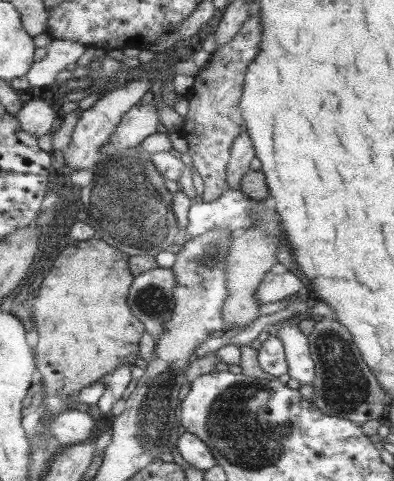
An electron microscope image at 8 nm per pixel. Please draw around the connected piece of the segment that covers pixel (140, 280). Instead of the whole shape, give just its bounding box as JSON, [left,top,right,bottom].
[126,267,175,340]

